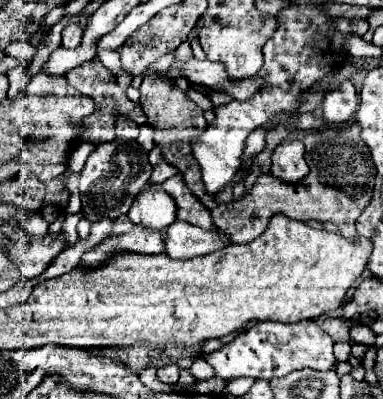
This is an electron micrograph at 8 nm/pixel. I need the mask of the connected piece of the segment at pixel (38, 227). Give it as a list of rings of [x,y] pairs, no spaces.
[[[31,212],[31,216],[27,216],[27,222],[25,222],[25,232],[29,234],[29,236],[45,236],[47,234],[47,228],[49,228],[49,224],[47,224],[47,220],[43,220],[43,216],[41,214],[33,214]]]

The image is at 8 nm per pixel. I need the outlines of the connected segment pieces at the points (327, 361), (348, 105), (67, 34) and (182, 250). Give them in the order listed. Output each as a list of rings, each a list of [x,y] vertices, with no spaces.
[[[301,320],[297,324],[281,322],[259,322],[251,330],[239,334],[233,342],[225,344],[221,350],[205,356],[205,360],[215,368],[219,378],[263,378],[271,380],[275,376],[287,376],[293,370],[313,368],[313,370],[333,370],[337,366],[333,354],[333,338],[323,332],[313,320]]]
[[[345,80],[337,90],[331,90],[323,98],[323,118],[327,122],[347,122],[353,120],[359,98],[355,86]]]
[[[67,24],[67,28],[63,28],[63,48],[79,48],[83,40],[83,30],[79,24]]]
[[[175,220],[167,228],[165,252],[171,258],[187,260],[193,256],[203,256],[215,250],[221,250],[231,244],[231,236],[227,232],[219,232],[219,228],[197,228],[195,224],[187,224],[185,220]]]

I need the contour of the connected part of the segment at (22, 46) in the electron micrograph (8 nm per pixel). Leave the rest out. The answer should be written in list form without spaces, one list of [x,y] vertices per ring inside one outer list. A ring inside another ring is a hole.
[[[13,42],[11,46],[5,48],[5,54],[7,54],[7,56],[15,56],[15,58],[31,64],[33,54],[35,54],[35,48],[33,48],[29,42]]]

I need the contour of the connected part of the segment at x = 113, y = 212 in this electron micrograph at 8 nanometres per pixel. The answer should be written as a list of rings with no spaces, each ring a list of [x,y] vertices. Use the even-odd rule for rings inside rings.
[[[121,140],[103,142],[97,144],[95,152],[85,162],[85,168],[81,172],[79,180],[79,192],[81,192],[81,204],[83,204],[83,216],[87,216],[91,222],[99,220],[101,216],[119,218],[129,212],[133,198],[149,184],[149,176],[153,166],[149,164],[149,154],[143,152],[139,144],[125,144]]]

